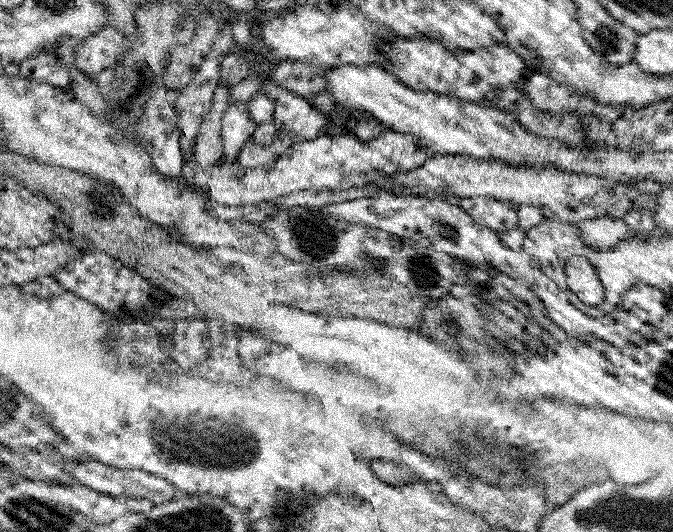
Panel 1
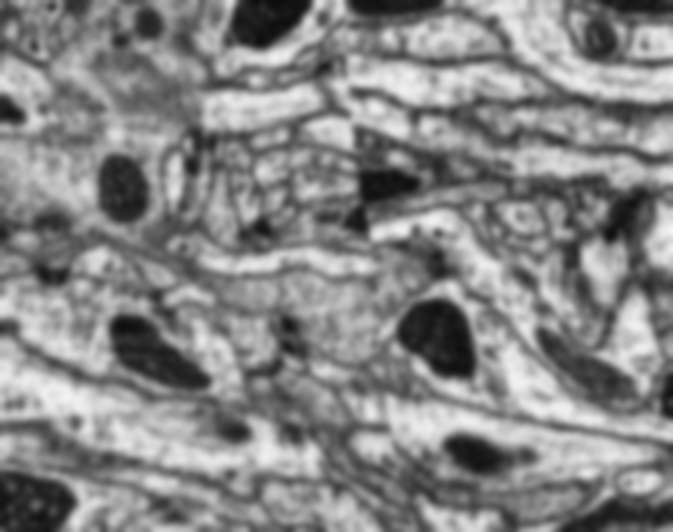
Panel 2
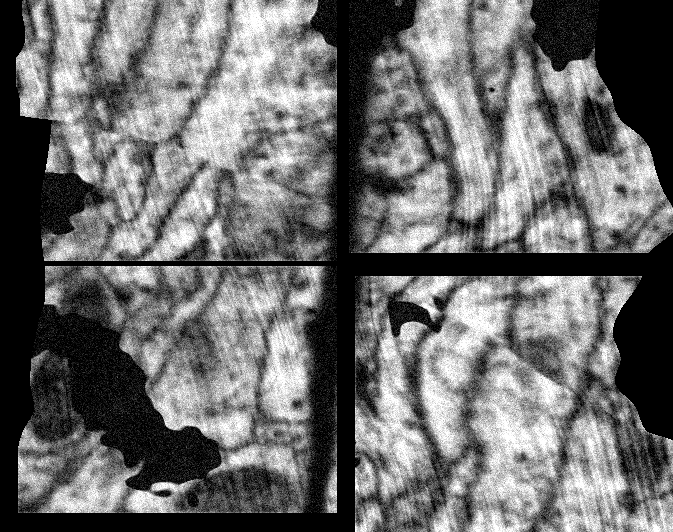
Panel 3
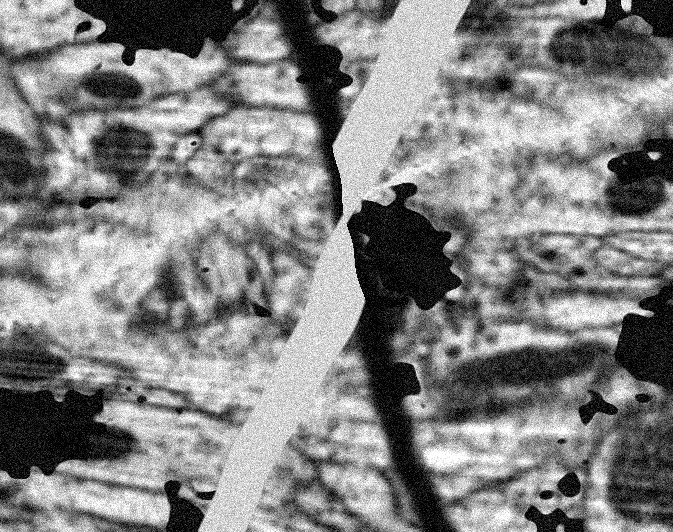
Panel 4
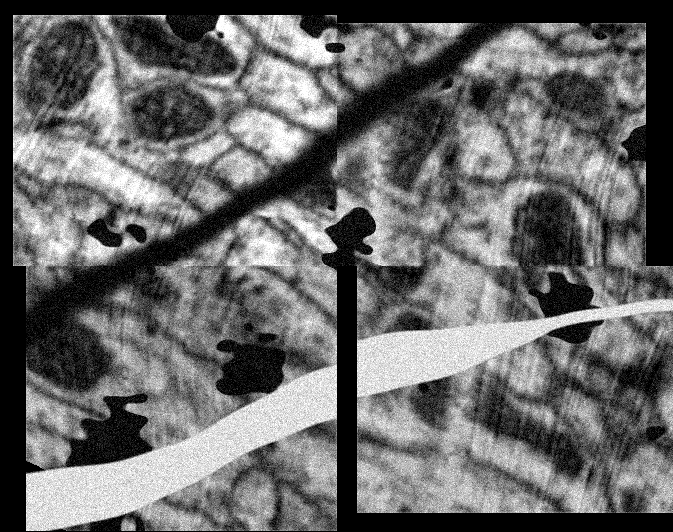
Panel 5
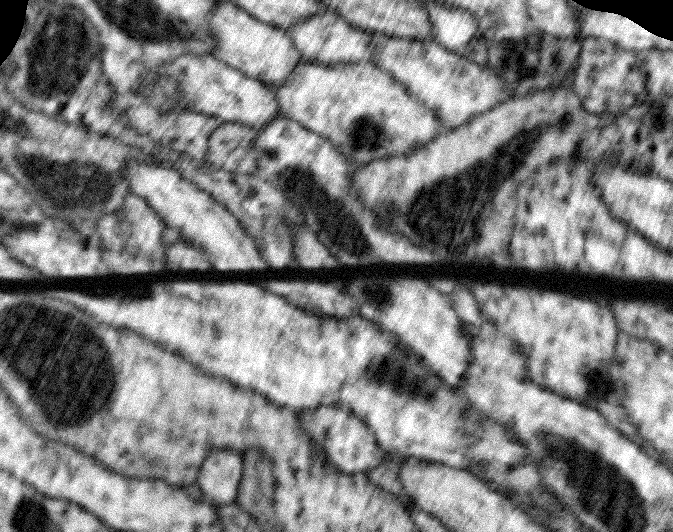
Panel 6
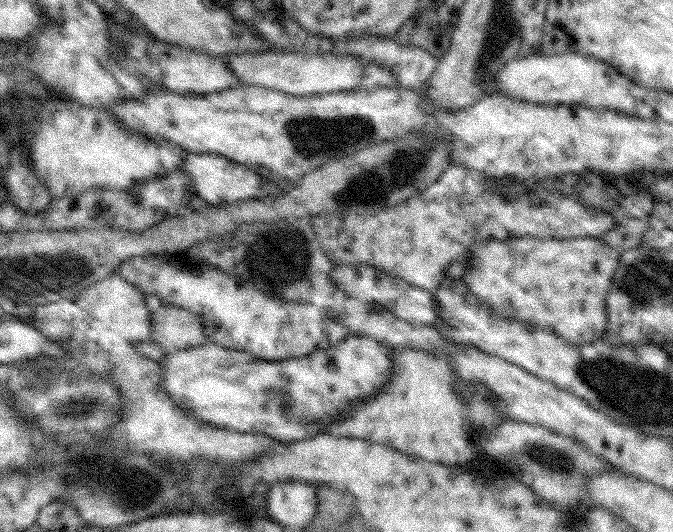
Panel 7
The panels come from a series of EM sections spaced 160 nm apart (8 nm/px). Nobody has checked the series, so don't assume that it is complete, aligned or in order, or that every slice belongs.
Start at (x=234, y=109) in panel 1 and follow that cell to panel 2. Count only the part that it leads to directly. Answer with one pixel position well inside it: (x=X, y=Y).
(x=248, y=200)

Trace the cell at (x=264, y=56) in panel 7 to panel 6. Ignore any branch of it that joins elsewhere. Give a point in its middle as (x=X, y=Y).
(x=455, y=88)

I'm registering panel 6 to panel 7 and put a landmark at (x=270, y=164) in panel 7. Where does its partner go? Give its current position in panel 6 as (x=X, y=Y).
(x=310, y=139)

